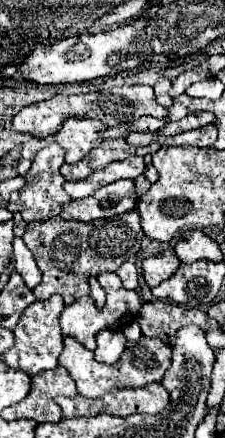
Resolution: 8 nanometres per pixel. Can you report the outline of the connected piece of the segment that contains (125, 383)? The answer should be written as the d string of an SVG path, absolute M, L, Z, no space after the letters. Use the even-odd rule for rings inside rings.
M141 336L137 342L129 342L117 364L99 364L95 362L91 350L83 348L77 340L65 338L65 348L59 356L59 366L63 366L71 374L81 396L99 398L111 388L131 388L149 382L161 382L165 370L169 368L169 360L171 360L171 346L165 344L163 340L153 340L145 336Z

